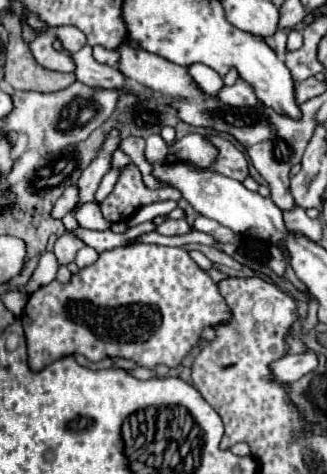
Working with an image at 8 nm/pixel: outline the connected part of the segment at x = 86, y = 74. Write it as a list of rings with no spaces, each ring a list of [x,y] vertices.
[[[84,45],[80,51],[70,53],[70,59],[76,65],[76,79],[86,83],[86,85],[94,85],[94,87],[102,87],[102,89],[126,89],[124,77],[118,69],[110,67],[110,65],[102,65],[92,57],[92,47]]]

